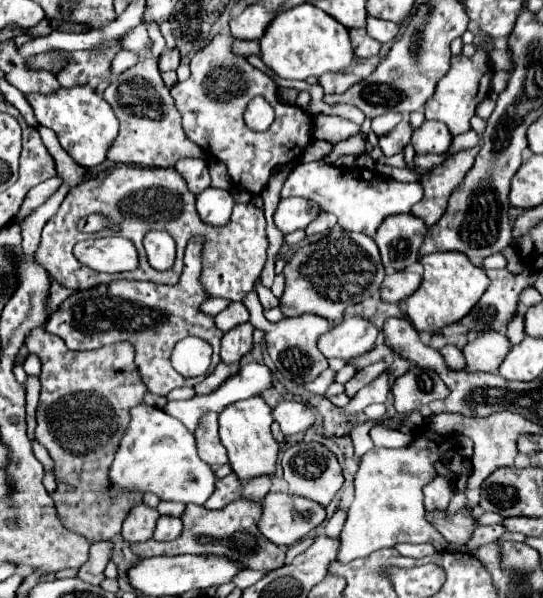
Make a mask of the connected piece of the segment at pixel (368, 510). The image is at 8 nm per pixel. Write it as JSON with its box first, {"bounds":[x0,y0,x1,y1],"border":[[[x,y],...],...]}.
{"bounds":[337,430,453,564],"border":[[[431,430],[419,432],[415,440],[403,448],[371,448],[361,458],[355,474],[355,498],[347,510],[347,520],[339,536],[341,544],[337,560],[347,564],[355,558],[369,556],[375,550],[391,548],[399,542],[431,542],[437,550],[447,550],[449,544],[445,538],[425,520],[423,486],[437,476],[435,464],[443,462],[451,450],[453,442]]]}

